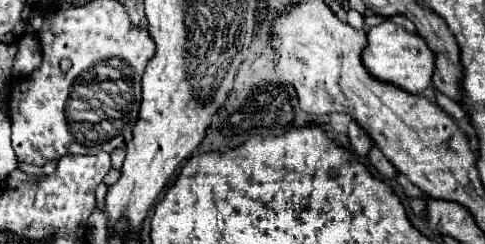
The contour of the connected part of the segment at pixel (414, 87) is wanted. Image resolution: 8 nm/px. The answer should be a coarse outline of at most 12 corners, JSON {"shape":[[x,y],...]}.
{"shape":[[384,21],[362,49],[368,73],[406,93],[432,83],[434,53]]}

